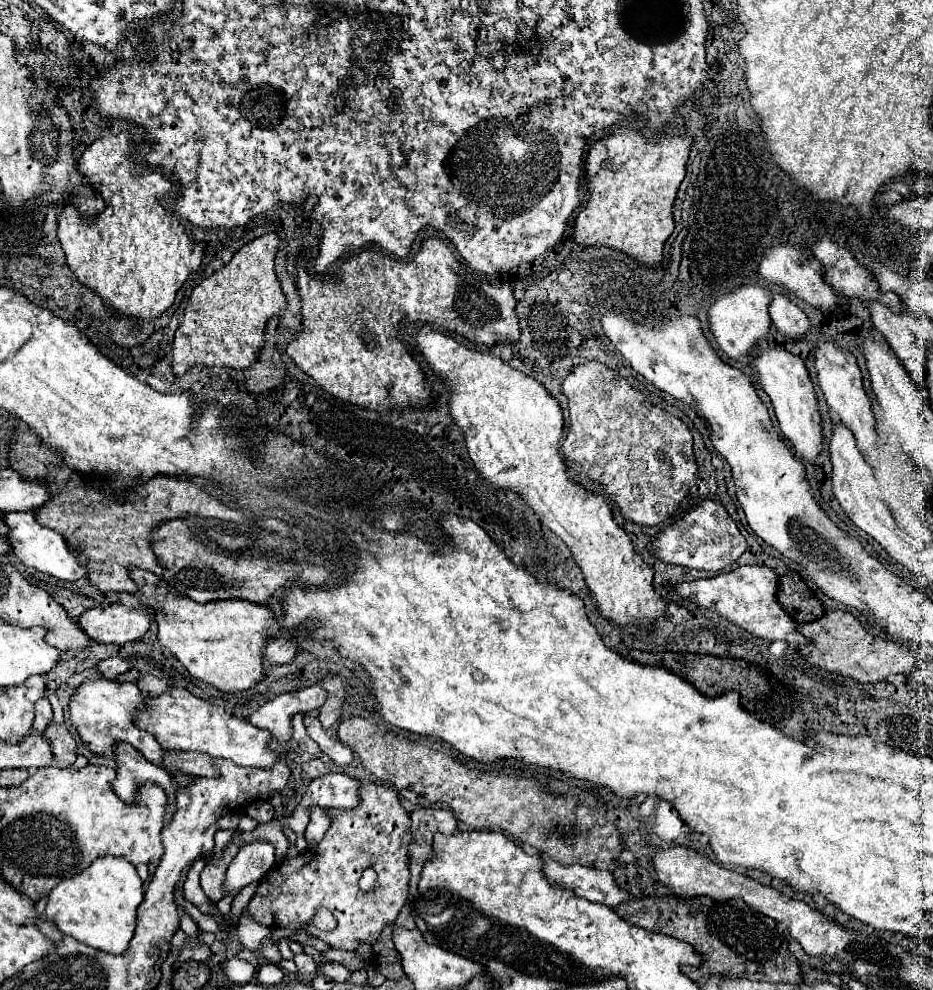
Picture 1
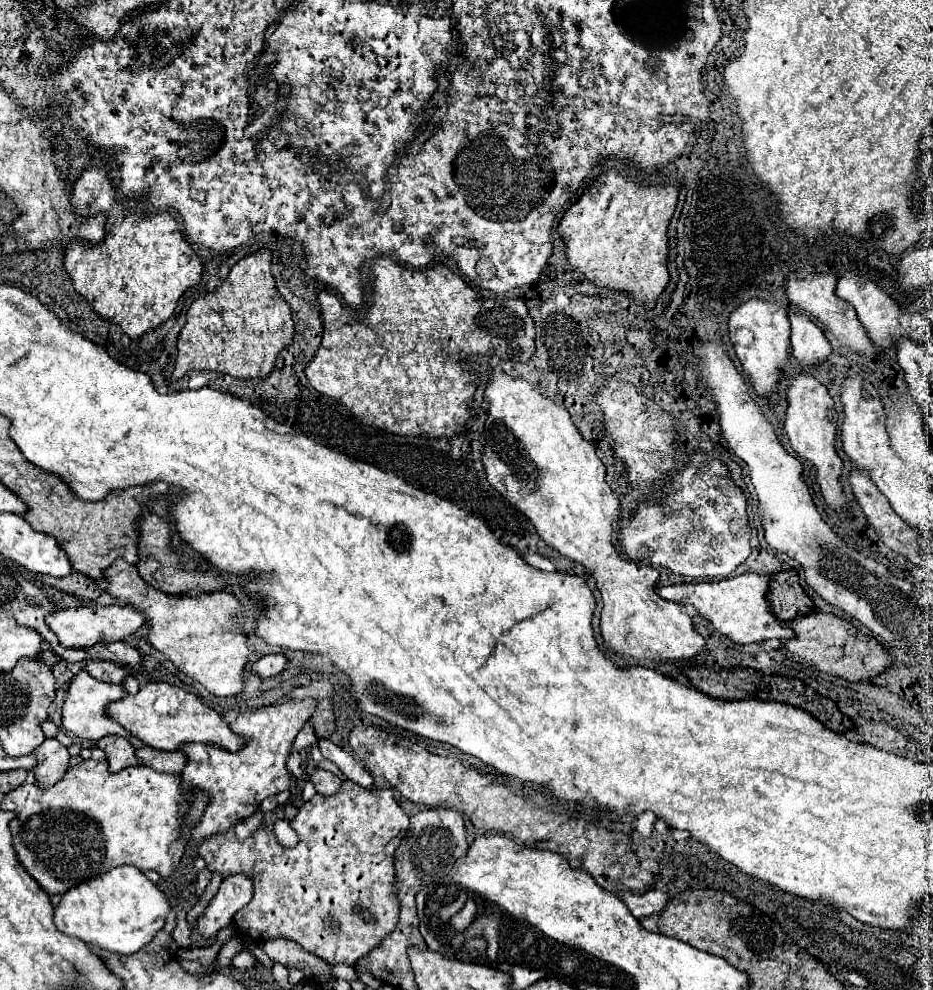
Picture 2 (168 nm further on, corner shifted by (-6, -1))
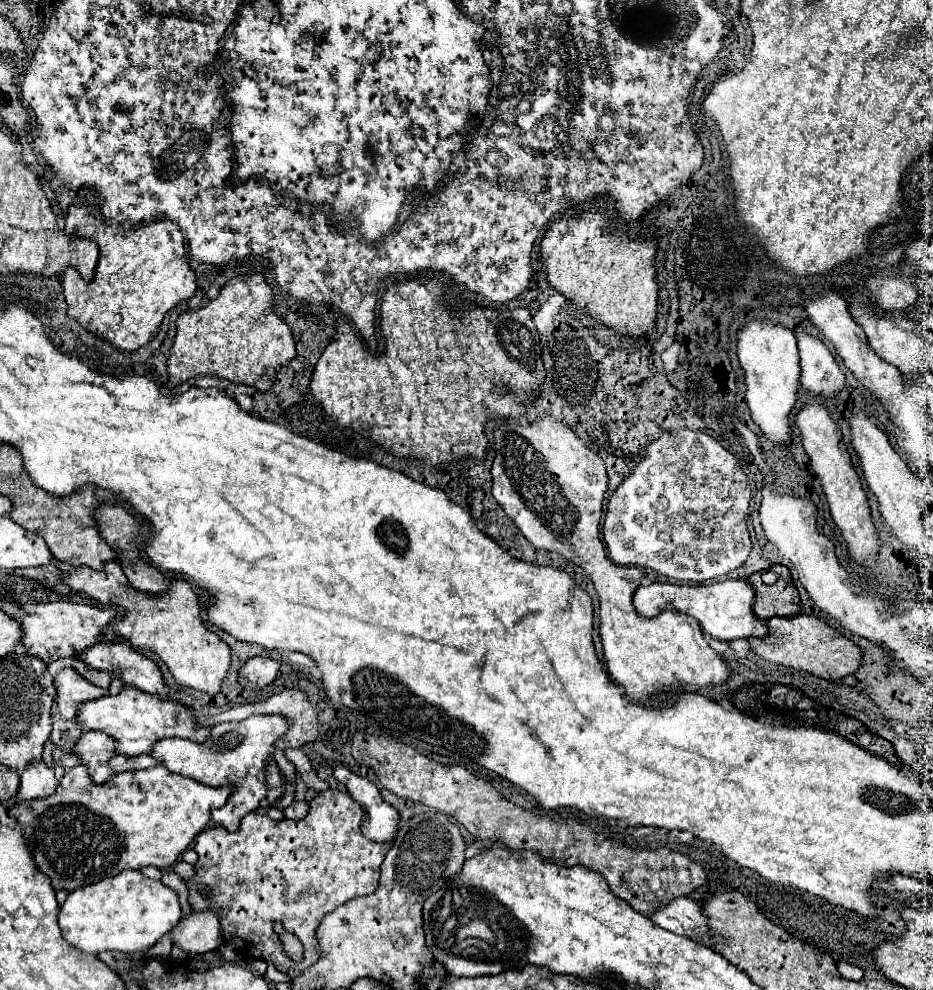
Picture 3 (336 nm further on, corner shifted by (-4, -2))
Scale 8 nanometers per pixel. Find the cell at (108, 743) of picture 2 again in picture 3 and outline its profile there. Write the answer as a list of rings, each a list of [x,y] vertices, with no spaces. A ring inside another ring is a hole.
[[[89,730],[85,732],[79,742],[75,744],[73,752],[81,756],[81,760],[89,766],[91,772],[91,780],[95,784],[109,780],[115,772],[109,768],[109,758],[113,758],[115,752],[115,738],[107,736],[105,732],[97,732],[97,730]]]

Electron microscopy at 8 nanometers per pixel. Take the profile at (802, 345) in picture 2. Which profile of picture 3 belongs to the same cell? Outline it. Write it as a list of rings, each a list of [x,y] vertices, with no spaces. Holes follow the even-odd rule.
[[[795,330],[795,336],[799,344],[801,386],[815,396],[835,396],[843,388],[845,376],[831,350],[819,338],[801,330]]]

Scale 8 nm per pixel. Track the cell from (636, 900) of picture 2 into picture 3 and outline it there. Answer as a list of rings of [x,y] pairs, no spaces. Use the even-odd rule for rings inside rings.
[[[679,896],[671,902],[659,906],[653,914],[647,916],[653,924],[675,932],[679,936],[703,936],[707,934],[707,920],[699,910],[699,904],[691,898]]]

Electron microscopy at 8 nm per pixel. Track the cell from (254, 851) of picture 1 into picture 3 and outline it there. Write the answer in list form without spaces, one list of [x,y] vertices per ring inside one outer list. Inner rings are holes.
[[[211,910],[191,912],[183,916],[179,924],[171,930],[173,944],[189,954],[205,954],[217,950],[223,944],[219,916]]]

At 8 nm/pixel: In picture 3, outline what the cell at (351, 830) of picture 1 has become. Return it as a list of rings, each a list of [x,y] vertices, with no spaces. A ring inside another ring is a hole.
[[[329,788],[329,790],[325,790],[325,792],[319,792],[319,794],[309,802],[309,812],[307,812],[307,816],[305,816],[303,820],[287,820],[287,818],[285,818],[285,820],[281,820],[281,822],[273,822],[269,816],[263,816],[263,814],[259,814],[259,812],[253,812],[253,814],[245,816],[245,820],[241,820],[241,826],[239,826],[237,832],[229,832],[229,830],[219,828],[219,826],[207,826],[207,828],[197,836],[197,840],[195,840],[195,852],[199,854],[199,860],[197,860],[197,864],[195,864],[195,876],[193,876],[193,880],[187,882],[191,908],[193,908],[193,910],[205,910],[205,908],[209,908],[209,910],[217,912],[217,914],[219,914],[219,920],[221,920],[221,934],[223,934],[225,942],[229,942],[229,944],[233,944],[233,946],[237,948],[237,952],[241,952],[241,954],[245,954],[245,956],[263,958],[263,960],[267,960],[267,962],[273,962],[275,968],[281,970],[281,972],[285,972],[285,970],[289,970],[289,968],[295,968],[295,970],[305,970],[305,968],[309,968],[309,966],[311,966],[313,962],[317,962],[317,960],[321,958],[321,954],[323,954],[323,950],[321,950],[321,946],[319,946],[319,942],[317,942],[317,934],[315,934],[315,932],[317,932],[317,926],[319,926],[319,922],[321,922],[321,918],[323,918],[325,914],[333,912],[337,906],[345,904],[347,900],[351,900],[351,898],[355,898],[355,896],[367,896],[367,894],[373,894],[373,892],[377,890],[379,866],[381,866],[385,854],[389,852],[391,842],[373,842],[373,840],[365,838],[365,836],[361,834],[361,828],[359,828],[361,820],[363,820],[363,808],[361,808],[361,804],[359,804],[357,800],[353,800],[353,796],[351,796],[349,792],[341,792],[341,790]],[[275,924],[281,924],[283,930],[295,934],[295,936],[301,940],[301,944],[303,944],[303,948],[305,948],[305,958],[303,958],[301,962],[291,960],[289,954],[283,950],[283,944],[281,944],[281,940],[279,940],[279,934],[277,934],[275,928],[273,928]]]

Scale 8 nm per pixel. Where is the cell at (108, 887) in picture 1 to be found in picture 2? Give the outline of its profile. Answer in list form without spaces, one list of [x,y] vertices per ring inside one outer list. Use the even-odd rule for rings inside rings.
[[[123,865],[69,889],[55,909],[55,925],[61,933],[77,937],[101,949],[131,955],[153,941],[155,933],[165,927],[171,911],[167,893],[151,883],[137,867]]]

